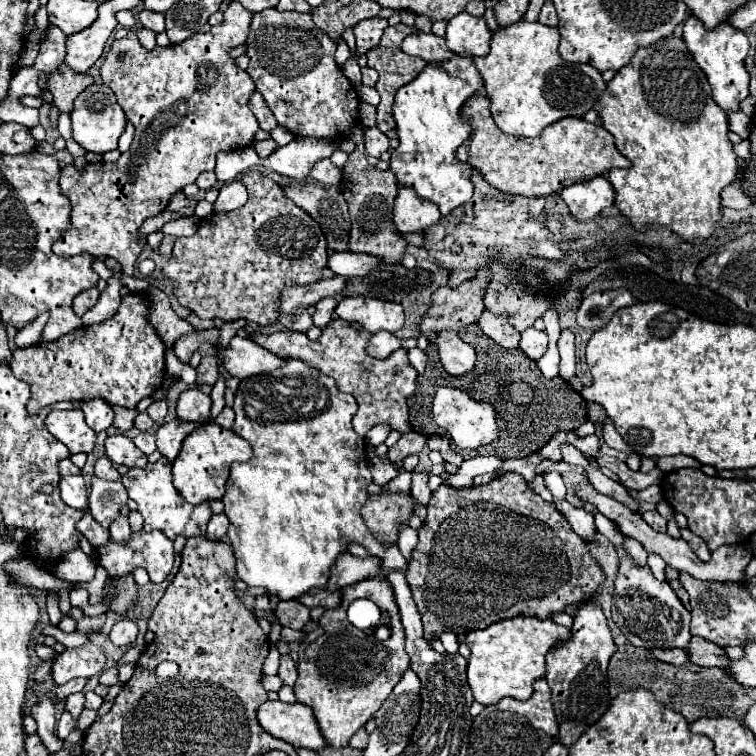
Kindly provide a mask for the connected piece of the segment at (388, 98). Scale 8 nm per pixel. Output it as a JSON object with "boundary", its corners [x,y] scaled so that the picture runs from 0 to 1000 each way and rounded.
{"boundary":[[[536,32],[515,34],[515,37],[507,42],[507,50],[504,50],[501,61],[496,61],[496,66],[488,66],[488,69],[485,69],[485,77],[488,77],[485,87],[496,90],[496,93],[501,95],[501,106],[499,106],[496,116],[499,116],[499,122],[504,124],[504,135],[501,135],[501,140],[499,140],[499,169],[501,169],[504,175],[515,175],[515,172],[522,169],[522,156],[520,156],[520,135],[522,135],[520,127],[522,127],[522,122],[525,122],[530,114],[536,114],[536,111],[541,111],[544,106],[549,106],[549,101],[554,101],[554,95],[565,87],[560,79],[554,79],[554,77],[549,77],[549,74],[541,74],[541,71],[533,71],[533,66],[528,66],[528,53],[533,53],[538,45],[546,45],[546,42],[552,42],[552,37],[541,37],[541,34],[536,34]]]}

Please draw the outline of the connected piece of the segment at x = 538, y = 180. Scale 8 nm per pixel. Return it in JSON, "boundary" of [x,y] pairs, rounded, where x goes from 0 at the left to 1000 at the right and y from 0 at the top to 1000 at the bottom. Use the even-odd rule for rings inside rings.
{"boundary":[[[628,124],[612,140],[612,153],[623,159],[623,180],[604,198],[607,212],[631,222],[647,243],[671,257],[689,259],[724,259],[745,249],[803,230],[808,222],[832,222],[835,214],[813,196],[811,180],[795,167],[771,156],[742,156],[724,167],[710,183],[684,183],[665,177],[647,148],[644,127]]]}

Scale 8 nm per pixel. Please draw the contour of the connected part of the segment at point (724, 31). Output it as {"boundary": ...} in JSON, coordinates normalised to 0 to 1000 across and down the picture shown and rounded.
{"boundary":[[[911,19],[906,24],[906,34],[903,34],[903,56],[911,63],[911,69],[917,71],[919,82],[933,95],[933,101],[940,111],[943,132],[959,148],[978,146],[978,135],[991,127],[991,98],[985,93],[985,74],[991,69],[991,53],[988,53],[985,42],[970,37],[964,29],[956,29],[956,32],[946,34],[943,40],[935,40],[917,19]]]}

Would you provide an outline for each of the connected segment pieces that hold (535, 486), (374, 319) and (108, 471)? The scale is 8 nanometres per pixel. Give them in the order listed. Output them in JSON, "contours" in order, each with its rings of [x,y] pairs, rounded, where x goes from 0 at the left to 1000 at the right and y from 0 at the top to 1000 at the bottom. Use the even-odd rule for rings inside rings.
{"contours":[[[[720,626],[709,630],[705,635],[697,636],[697,642],[702,646],[709,653],[713,653],[718,661],[731,665],[733,659],[720,640]]],[[[488,392],[454,394],[446,402],[443,415],[456,426],[475,426],[491,442],[501,437],[525,439],[536,426],[530,402],[501,397],[501,394],[488,394]]],[[[136,603],[126,611],[126,630],[136,632],[136,635],[157,635],[160,627],[152,622],[152,616]]]]}

